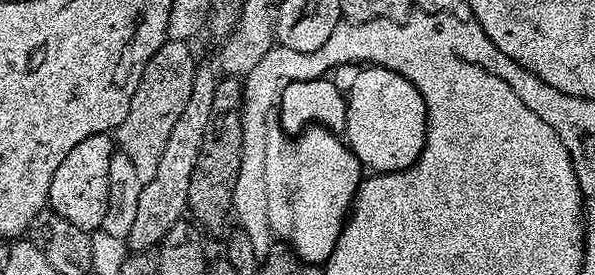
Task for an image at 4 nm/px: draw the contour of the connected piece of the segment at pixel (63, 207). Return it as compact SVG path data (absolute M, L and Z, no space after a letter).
M111 133L86 136L82 144L70 148L66 160L58 164L54 180L50 180L48 206L58 216L70 220L70 224L89 232L100 229L102 216L106 216L106 200L110 188L110 160L114 153L114 138Z

